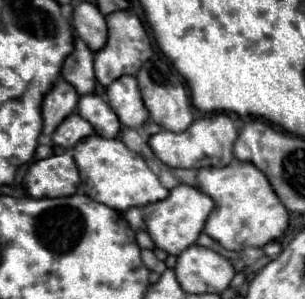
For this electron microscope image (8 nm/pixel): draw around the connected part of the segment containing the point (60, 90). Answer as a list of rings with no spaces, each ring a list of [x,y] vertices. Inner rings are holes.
[[[60,79],[50,93],[44,97],[42,103],[42,119],[44,119],[44,135],[52,135],[56,131],[56,127],[60,125],[60,121],[64,121],[64,117],[68,117],[78,103],[78,95],[72,89],[70,83],[66,83],[64,79]]]

